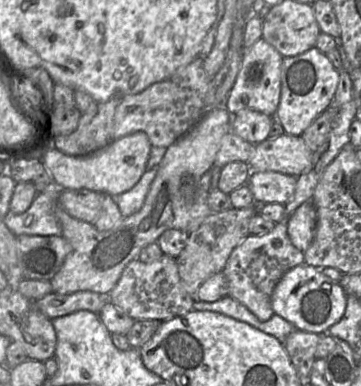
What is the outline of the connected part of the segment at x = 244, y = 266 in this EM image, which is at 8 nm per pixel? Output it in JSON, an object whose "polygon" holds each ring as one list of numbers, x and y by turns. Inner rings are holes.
{"polygon":[[284,218,282,221,276,223,274,229,267,234,248,235,233,249,223,270,228,282,227,296,243,304,261,321,267,321,274,315,271,297,279,280,290,269,305,263,304,252,296,248,289,239,287,233,287,220,288,218]]}

